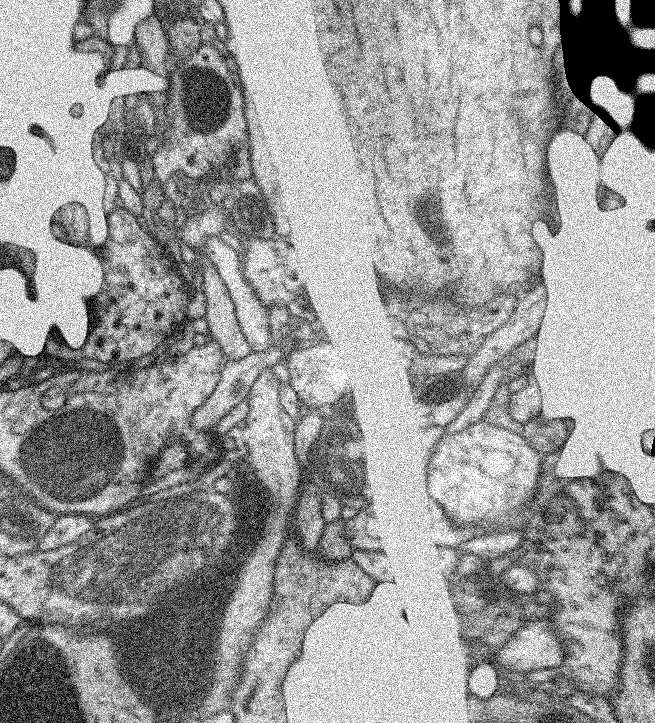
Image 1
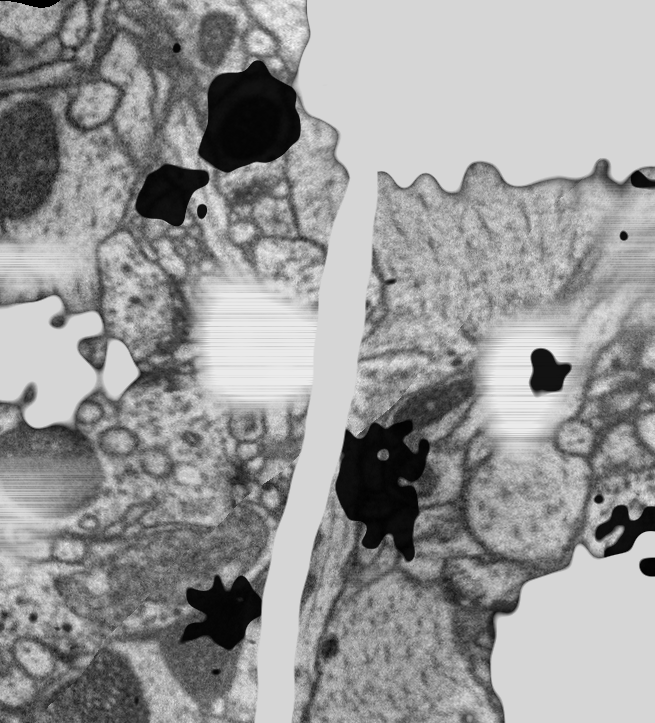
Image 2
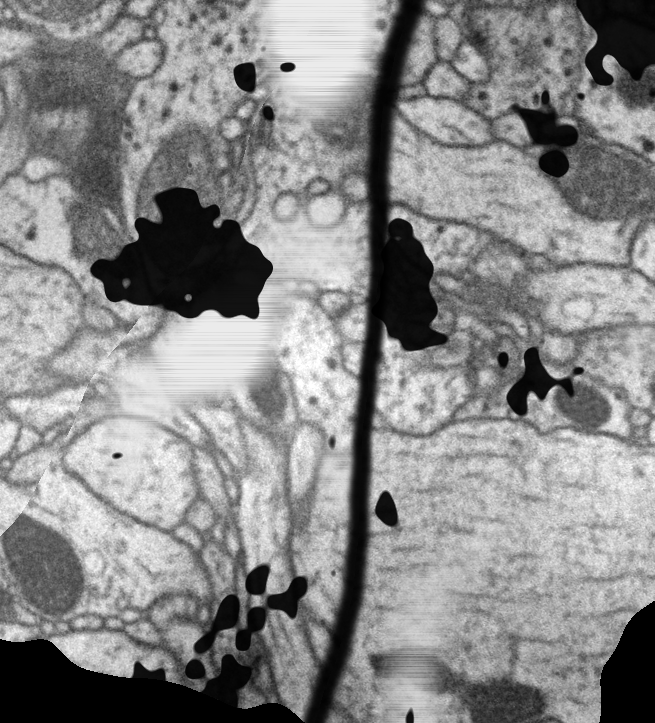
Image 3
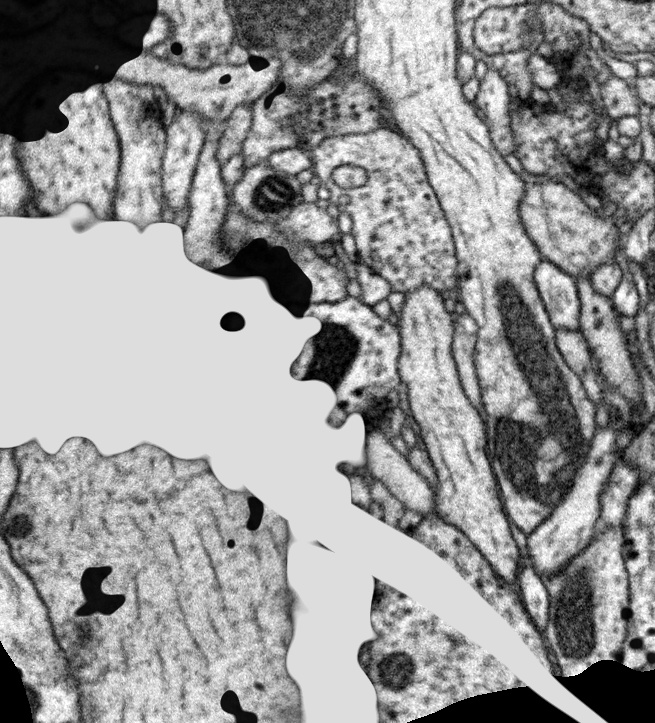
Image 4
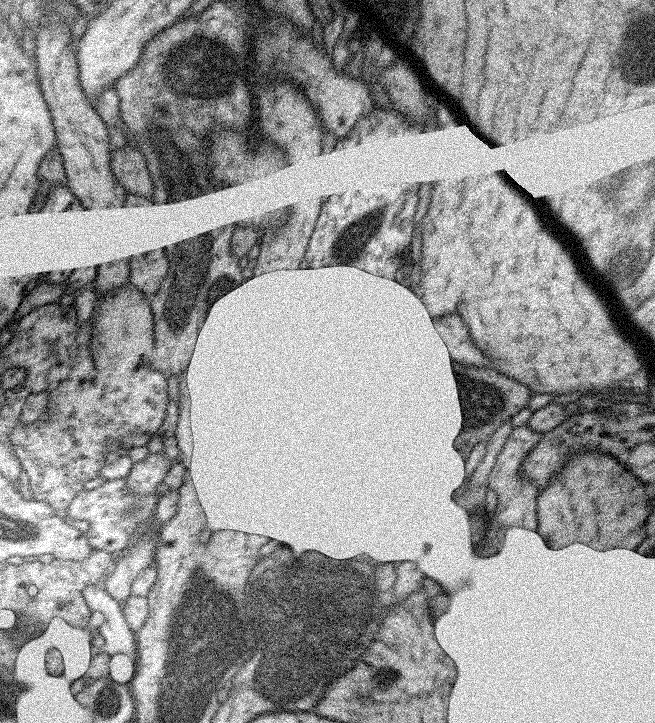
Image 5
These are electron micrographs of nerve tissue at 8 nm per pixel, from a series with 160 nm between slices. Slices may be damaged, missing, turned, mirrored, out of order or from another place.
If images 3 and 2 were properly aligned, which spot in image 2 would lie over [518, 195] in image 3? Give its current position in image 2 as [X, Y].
[68, 246]

